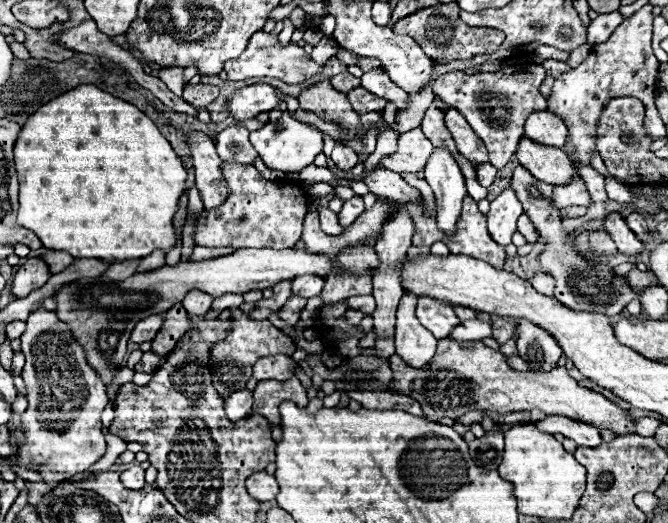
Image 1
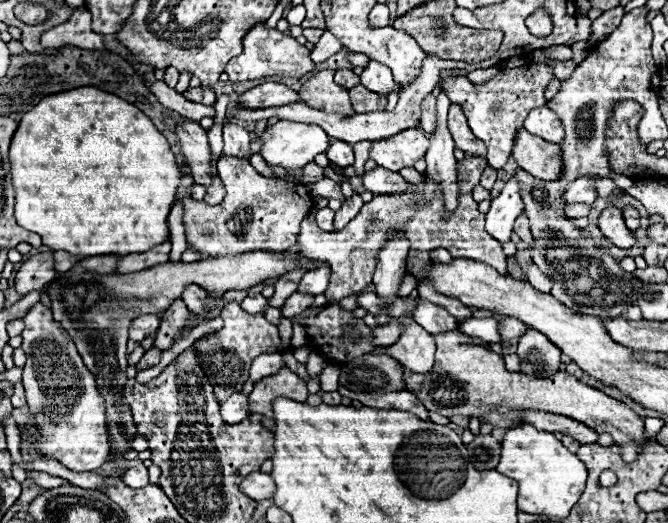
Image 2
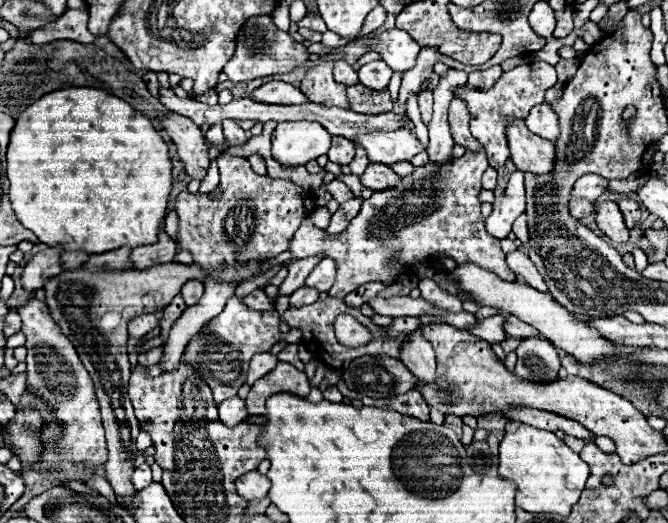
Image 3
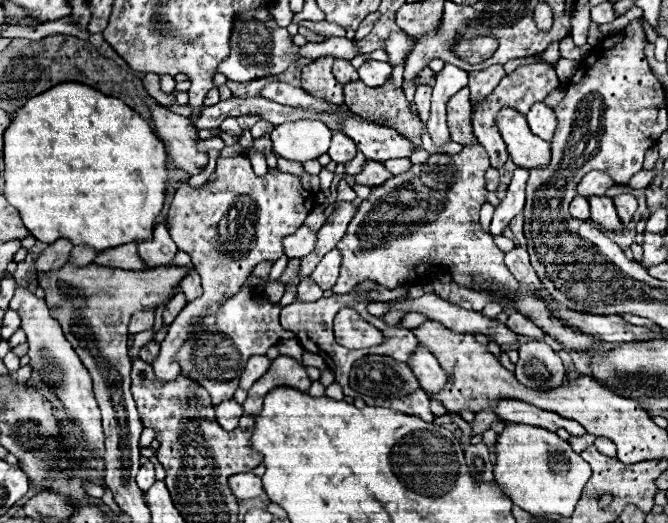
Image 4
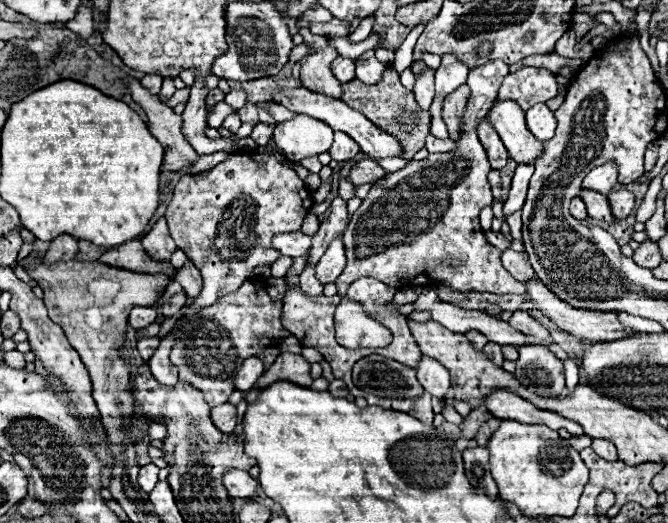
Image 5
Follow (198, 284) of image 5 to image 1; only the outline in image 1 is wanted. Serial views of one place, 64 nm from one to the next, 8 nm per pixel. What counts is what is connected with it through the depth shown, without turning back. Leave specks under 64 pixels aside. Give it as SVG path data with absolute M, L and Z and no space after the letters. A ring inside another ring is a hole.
M190 290L186 296L184 296L184 300L182 300L182 304L184 304L184 308L188 310L188 314L194 314L194 316L204 316L208 310L210 310L210 304L212 304L212 296L210 294L206 294L206 292L200 292L200 290Z

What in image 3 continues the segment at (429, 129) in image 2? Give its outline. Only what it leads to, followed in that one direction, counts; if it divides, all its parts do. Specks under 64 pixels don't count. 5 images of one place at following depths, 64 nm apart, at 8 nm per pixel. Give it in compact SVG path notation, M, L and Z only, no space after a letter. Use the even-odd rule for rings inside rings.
M420 90L418 104L420 104L420 112L422 112L422 122L428 124L432 118L432 90Z

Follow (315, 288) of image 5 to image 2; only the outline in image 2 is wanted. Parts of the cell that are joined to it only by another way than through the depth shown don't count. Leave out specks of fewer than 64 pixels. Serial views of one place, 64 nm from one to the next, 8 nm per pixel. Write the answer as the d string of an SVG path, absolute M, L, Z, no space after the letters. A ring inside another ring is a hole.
M296 292L296 294L292 294L292 296L286 300L286 304L284 304L284 308L282 308L282 316L284 316L284 318L292 318L292 316L300 314L302 310L306 310L312 302L314 302L314 296L312 296L312 294Z

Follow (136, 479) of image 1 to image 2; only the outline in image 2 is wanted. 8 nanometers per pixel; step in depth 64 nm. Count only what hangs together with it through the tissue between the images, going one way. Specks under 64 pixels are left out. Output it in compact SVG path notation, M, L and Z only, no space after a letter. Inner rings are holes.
M138 464L136 468L126 470L124 480L126 480L126 486L130 486L130 488L142 488L142 486L146 486L150 482L148 480L148 468Z

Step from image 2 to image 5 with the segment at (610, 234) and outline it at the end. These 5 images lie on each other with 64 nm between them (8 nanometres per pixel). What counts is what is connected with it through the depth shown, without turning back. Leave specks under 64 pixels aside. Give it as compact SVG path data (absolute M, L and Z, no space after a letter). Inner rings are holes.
M582 188L578 196L586 202L588 216L592 216L592 218L596 218L596 220L604 220L604 222L614 222L614 216L612 216L612 212L610 212L608 198L606 198L604 194Z

